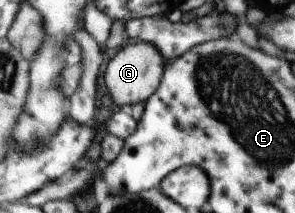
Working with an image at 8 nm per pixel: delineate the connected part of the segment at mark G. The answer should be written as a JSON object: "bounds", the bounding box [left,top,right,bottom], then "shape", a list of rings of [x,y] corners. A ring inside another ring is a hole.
{"bounds":[103,42,166,110],"shape":[[[149,42],[131,43],[119,49],[107,63],[103,81],[106,83],[109,95],[122,110],[129,110],[135,103],[145,103],[159,91],[161,75],[166,72],[161,65],[161,56],[157,47]]]}

